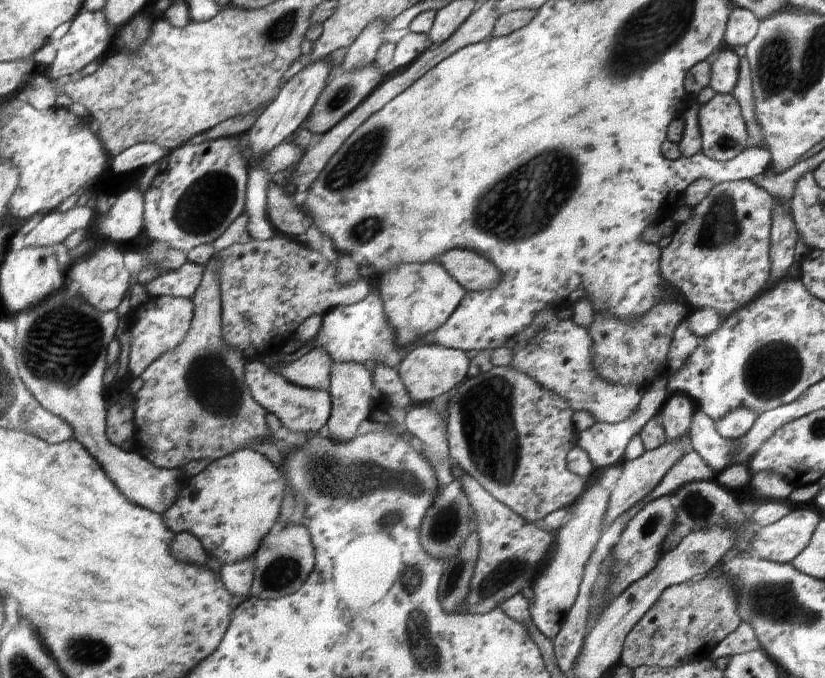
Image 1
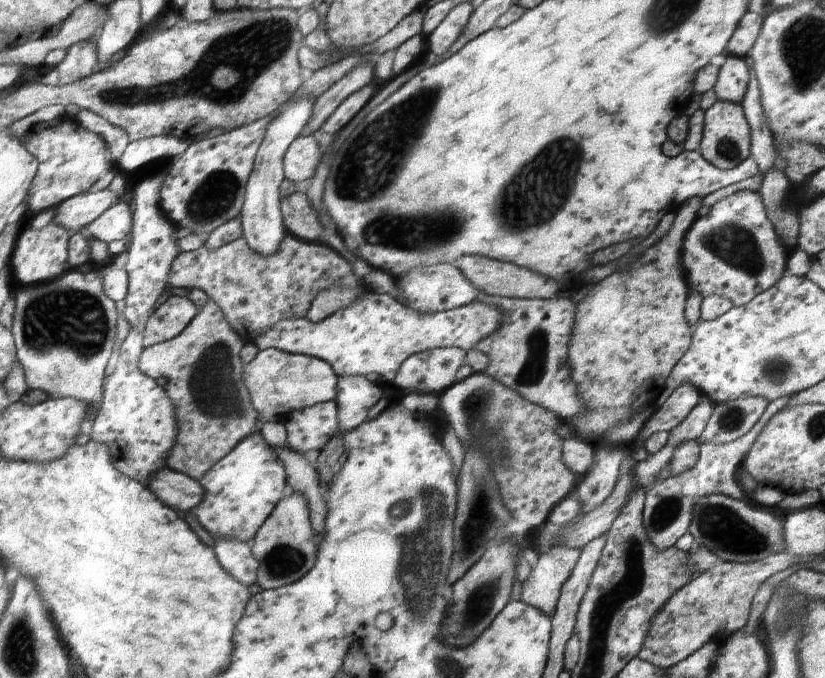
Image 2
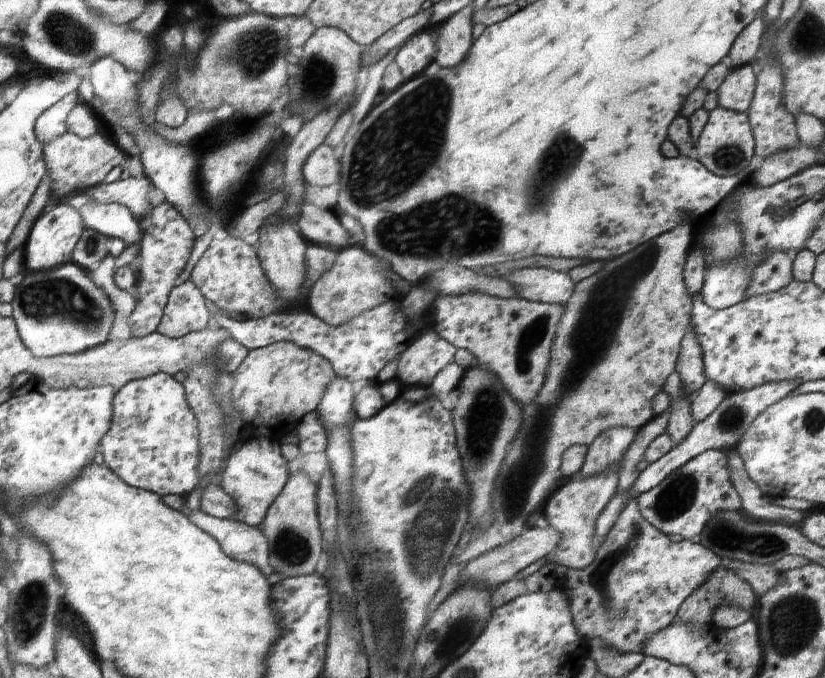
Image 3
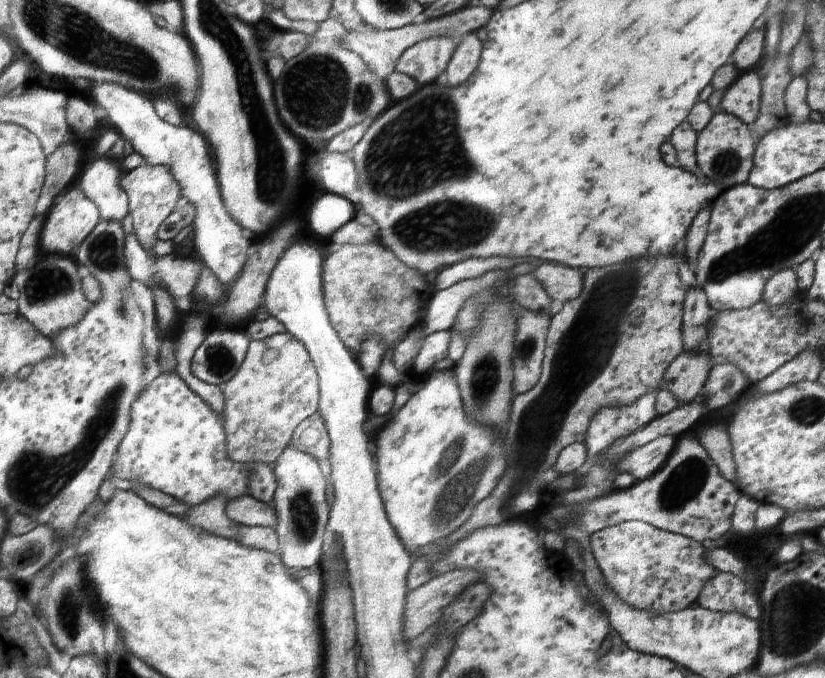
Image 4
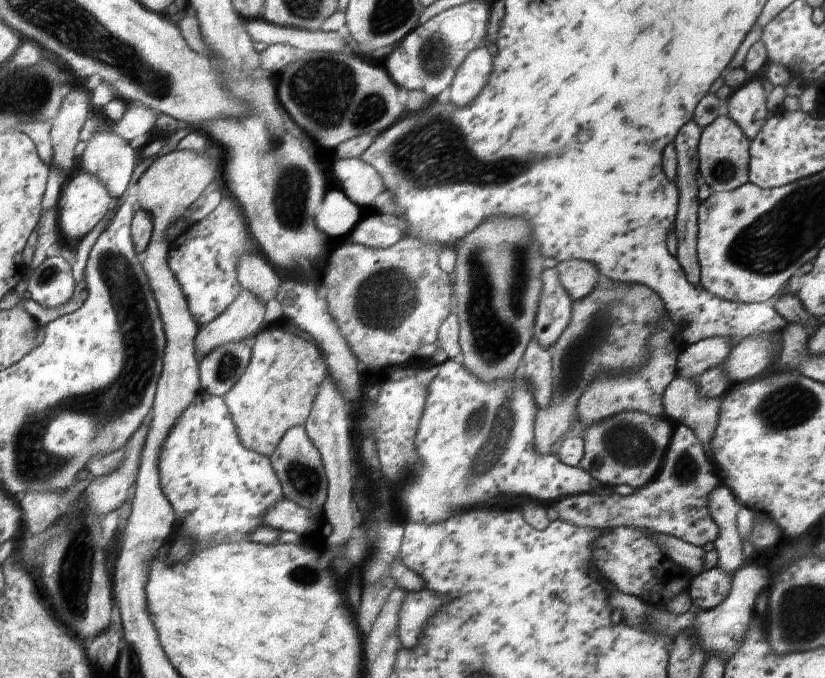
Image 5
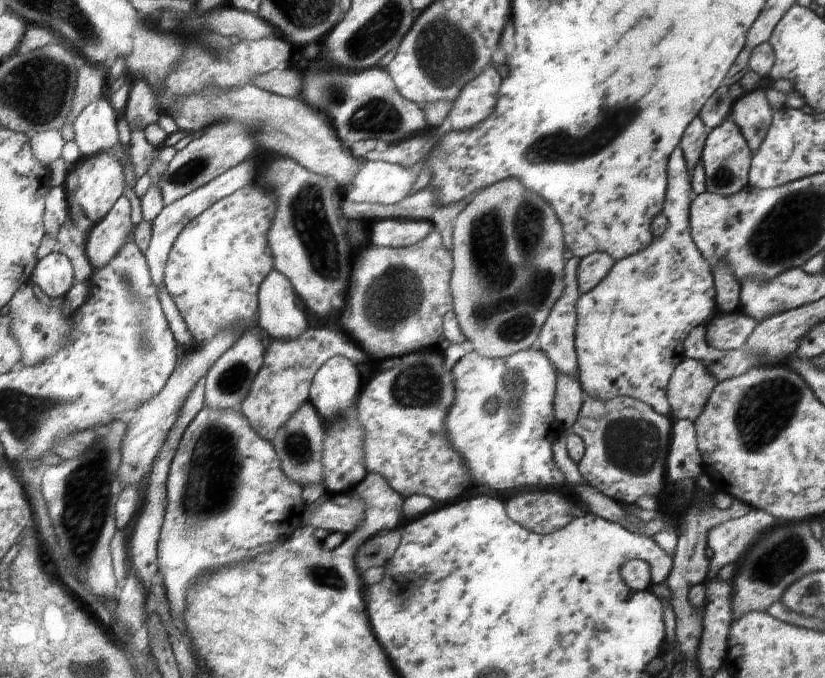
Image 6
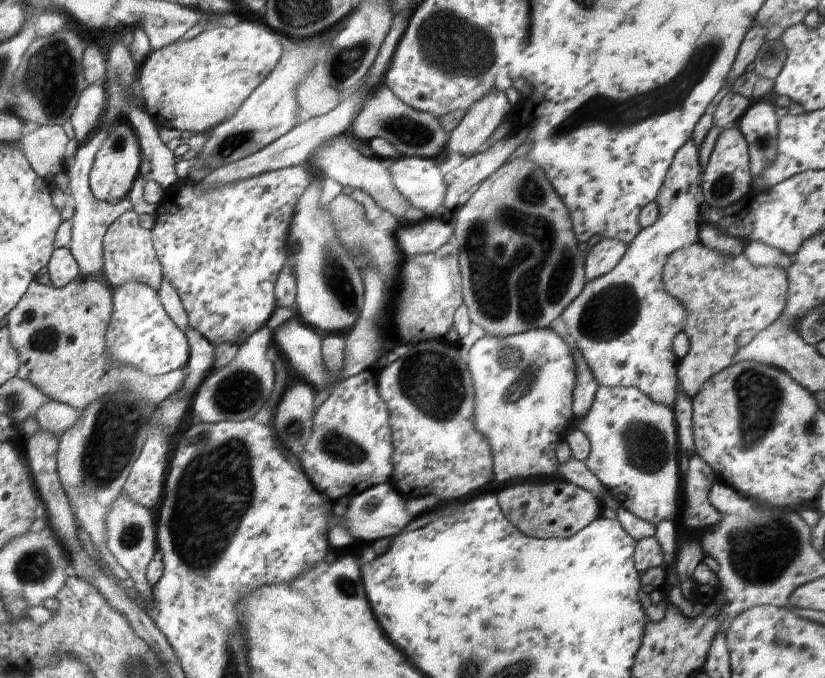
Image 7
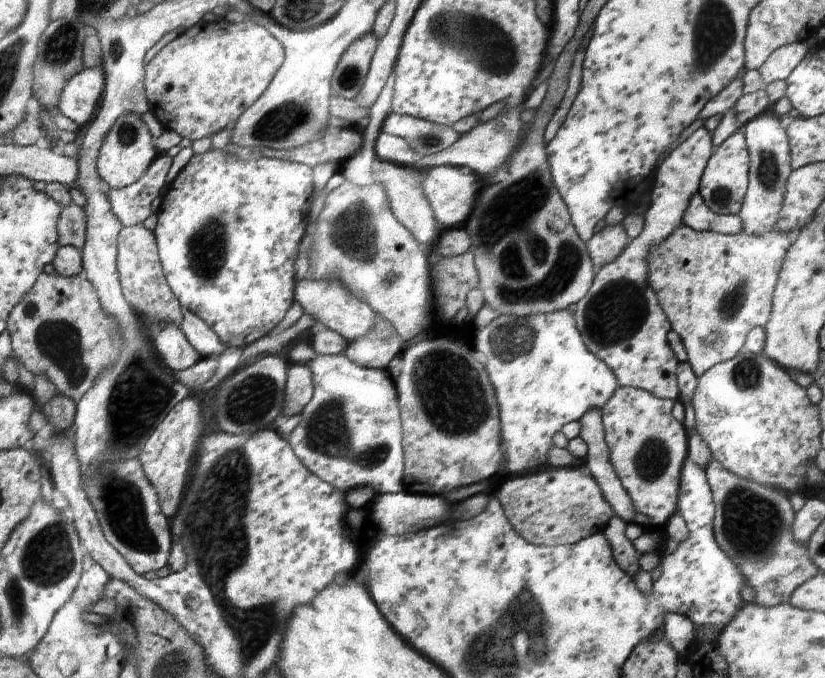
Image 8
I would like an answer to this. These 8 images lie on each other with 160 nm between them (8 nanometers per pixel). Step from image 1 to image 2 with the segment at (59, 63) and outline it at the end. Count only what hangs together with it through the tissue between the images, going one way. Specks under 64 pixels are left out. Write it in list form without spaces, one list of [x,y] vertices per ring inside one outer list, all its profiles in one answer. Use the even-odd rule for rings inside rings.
[[[97,40],[80,41],[66,49],[66,56],[51,72],[46,72],[36,82],[61,87],[86,78],[94,72],[99,61],[97,57]]]

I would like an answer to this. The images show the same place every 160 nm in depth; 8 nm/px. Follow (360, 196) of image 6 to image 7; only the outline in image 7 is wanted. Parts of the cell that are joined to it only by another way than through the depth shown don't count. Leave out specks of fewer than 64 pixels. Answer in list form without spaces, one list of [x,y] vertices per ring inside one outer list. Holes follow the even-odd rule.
[[[419,157],[394,159],[392,166],[390,166],[390,176],[392,176],[396,190],[400,190],[400,194],[408,198],[413,211],[421,210],[430,217],[430,214],[434,214],[436,210],[442,208],[442,202],[444,202],[444,196],[446,196],[446,184],[444,184],[444,174],[440,171],[440,165],[435,159]]]

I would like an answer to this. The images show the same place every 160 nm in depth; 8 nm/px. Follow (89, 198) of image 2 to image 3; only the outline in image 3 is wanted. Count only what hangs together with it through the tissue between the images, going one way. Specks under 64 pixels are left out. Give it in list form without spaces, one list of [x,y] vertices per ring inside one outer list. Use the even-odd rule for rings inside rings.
[[[146,176],[141,179],[130,177],[125,180],[118,179],[110,184],[97,184],[88,192],[94,203],[124,205],[141,222],[153,208],[148,201],[148,190],[151,186],[152,182]]]

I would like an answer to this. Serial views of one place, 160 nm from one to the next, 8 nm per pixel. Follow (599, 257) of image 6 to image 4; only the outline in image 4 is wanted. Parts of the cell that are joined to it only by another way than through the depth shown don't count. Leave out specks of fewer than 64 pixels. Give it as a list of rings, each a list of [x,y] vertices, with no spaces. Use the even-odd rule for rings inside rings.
[[[544,262],[531,272],[536,280],[550,292],[548,296],[556,302],[569,302],[580,296],[584,287],[585,270],[561,263]]]

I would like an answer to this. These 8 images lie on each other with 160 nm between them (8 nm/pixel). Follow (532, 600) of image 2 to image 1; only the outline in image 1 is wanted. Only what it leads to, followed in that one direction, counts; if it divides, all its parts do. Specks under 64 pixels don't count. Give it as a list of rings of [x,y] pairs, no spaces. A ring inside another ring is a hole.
[[[600,482],[590,486],[590,489],[586,488],[582,496],[570,507],[567,521],[557,530],[557,547],[554,548],[554,556],[551,556],[535,579],[532,585],[534,602],[529,604],[530,616],[536,628],[546,638],[553,639],[558,634],[567,612],[574,604],[581,580],[585,575],[585,568],[608,527],[605,525],[605,516],[611,497],[610,490],[602,487]]]

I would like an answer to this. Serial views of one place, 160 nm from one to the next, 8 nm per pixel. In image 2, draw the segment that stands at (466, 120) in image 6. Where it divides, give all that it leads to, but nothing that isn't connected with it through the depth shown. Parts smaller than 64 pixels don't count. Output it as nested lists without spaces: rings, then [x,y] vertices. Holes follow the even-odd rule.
[[[472,2],[456,3],[451,11],[446,14],[444,20],[436,25],[436,28],[427,38],[427,50],[434,52],[436,56],[447,53],[454,42],[464,34],[466,23],[472,18]]]

